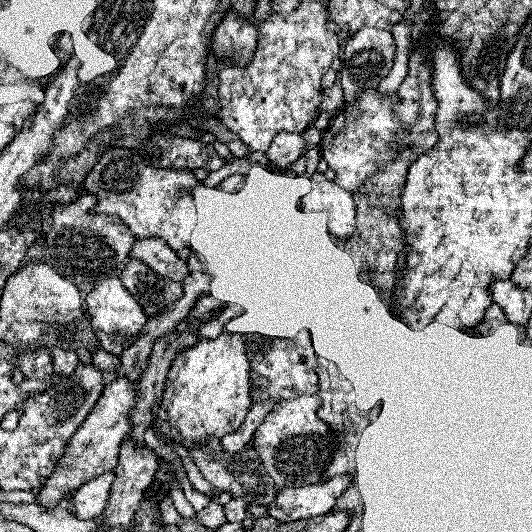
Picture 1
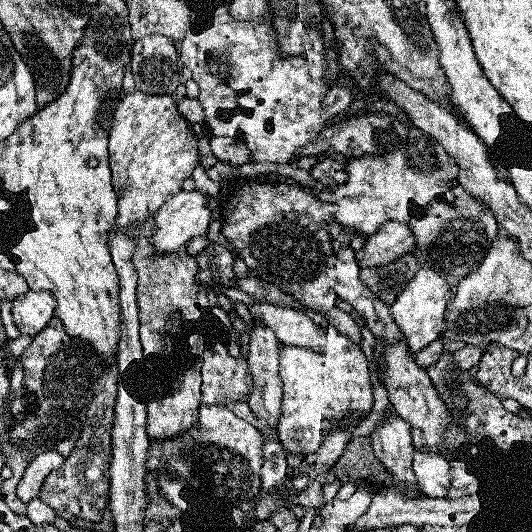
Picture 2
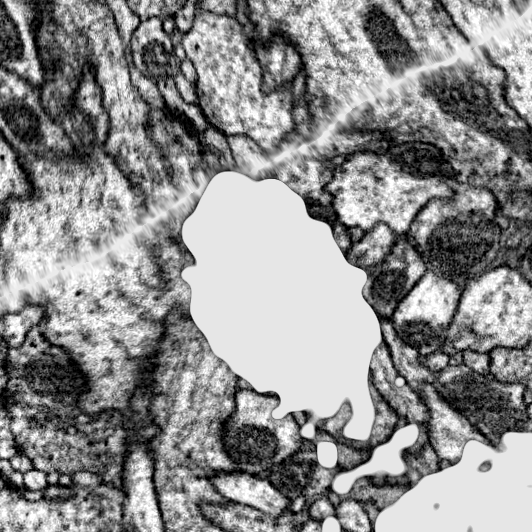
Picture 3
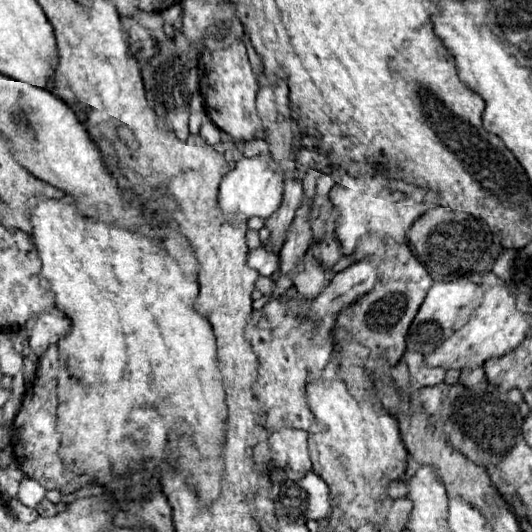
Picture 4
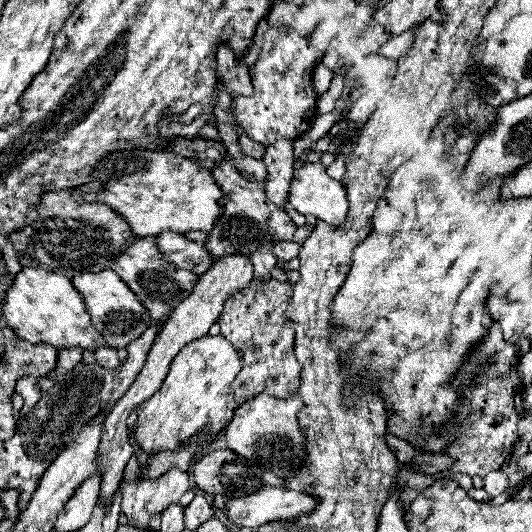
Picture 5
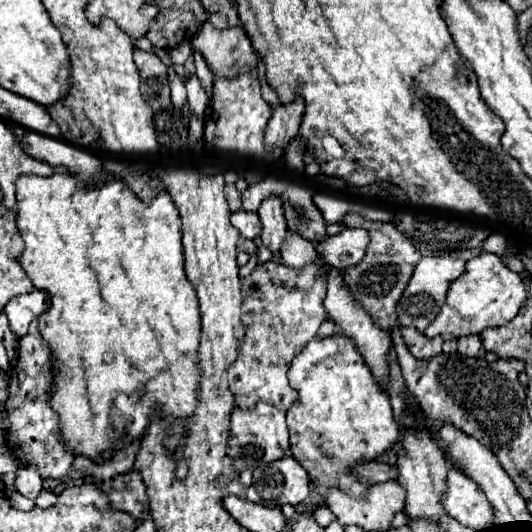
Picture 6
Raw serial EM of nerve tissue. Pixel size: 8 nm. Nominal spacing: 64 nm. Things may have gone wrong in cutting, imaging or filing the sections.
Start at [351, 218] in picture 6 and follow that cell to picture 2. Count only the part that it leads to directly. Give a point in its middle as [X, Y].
[387, 283]

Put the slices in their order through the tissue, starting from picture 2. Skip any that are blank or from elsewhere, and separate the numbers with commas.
2, 1, 3, 5, 6, 4

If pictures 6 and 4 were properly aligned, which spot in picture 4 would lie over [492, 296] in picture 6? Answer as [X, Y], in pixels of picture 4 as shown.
[500, 324]

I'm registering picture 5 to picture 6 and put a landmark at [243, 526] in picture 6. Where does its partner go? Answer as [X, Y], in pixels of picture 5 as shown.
[275, 524]

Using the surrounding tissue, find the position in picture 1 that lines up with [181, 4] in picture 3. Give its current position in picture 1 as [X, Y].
[335, 12]

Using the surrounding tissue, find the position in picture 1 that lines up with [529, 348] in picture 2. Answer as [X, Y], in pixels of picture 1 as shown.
[6, 355]

